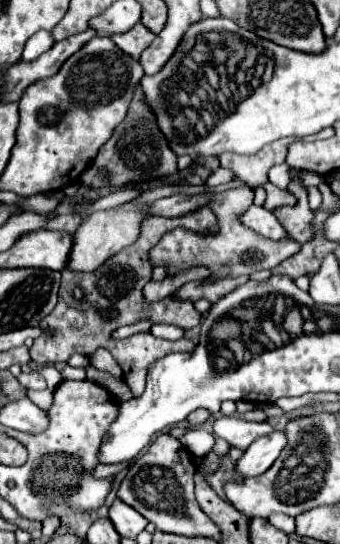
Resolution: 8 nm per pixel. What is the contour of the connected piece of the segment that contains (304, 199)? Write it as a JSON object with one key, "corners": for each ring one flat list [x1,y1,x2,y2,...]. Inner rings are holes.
{"corners":[[291,168,292,181,288,190,292,192,296,199,296,205,286,205,274,211,276,219,282,223,290,239,296,243,308,243,314,237,314,211,308,205,308,189,302,186,298,180,297,168]]}

